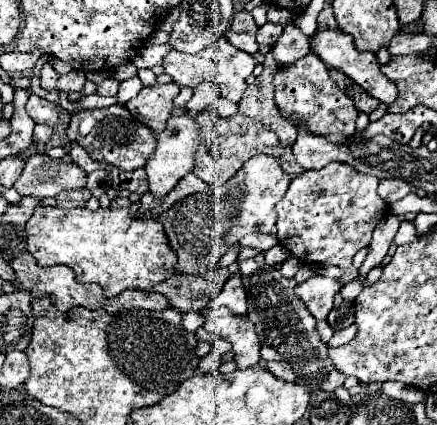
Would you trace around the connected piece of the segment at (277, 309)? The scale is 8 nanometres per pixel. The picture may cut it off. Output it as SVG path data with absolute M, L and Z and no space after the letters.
M244 259L238 267L250 305L248 319L256 325L256 333L262 343L262 359L286 361L296 373L298 383L304 383L310 389L332 393L340 387L346 381L346 375L334 367L328 357L328 345L322 343L316 331L316 319L304 307L304 301L294 295L296 281L284 277L276 267L256 263L254 259Z

